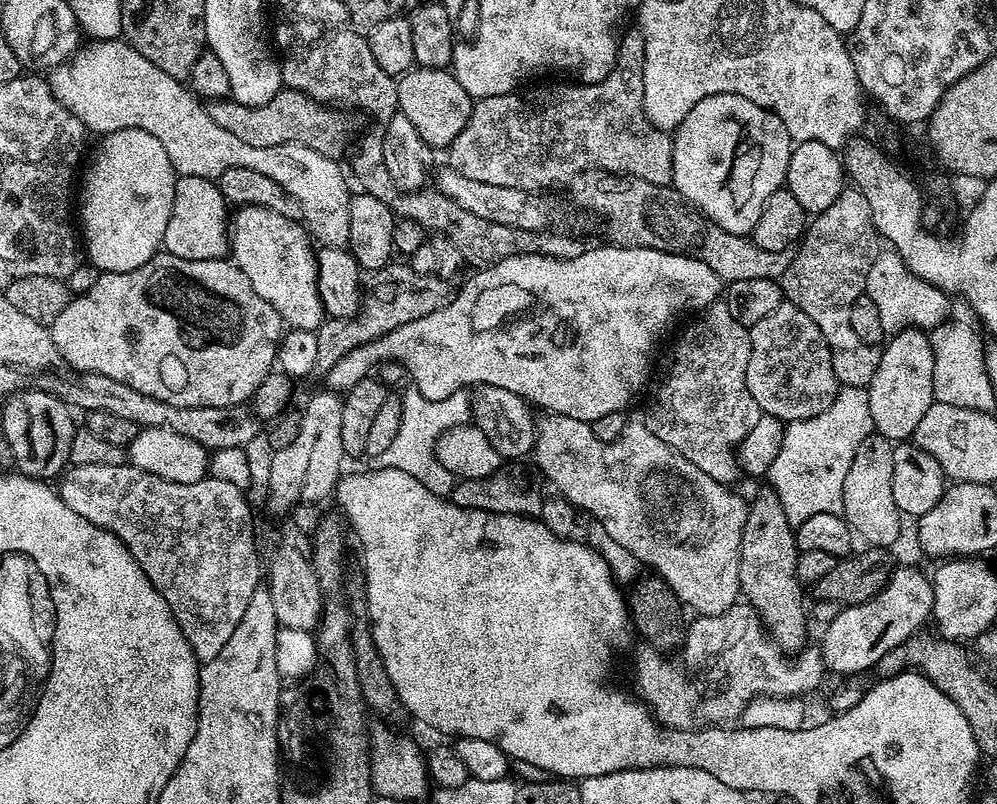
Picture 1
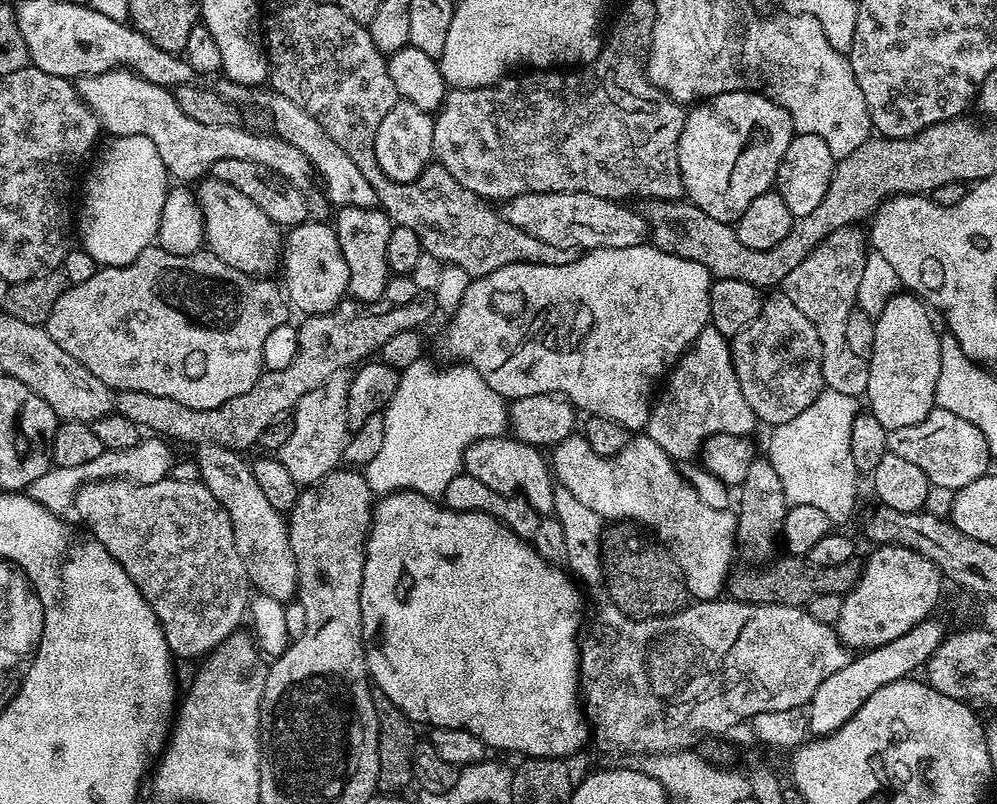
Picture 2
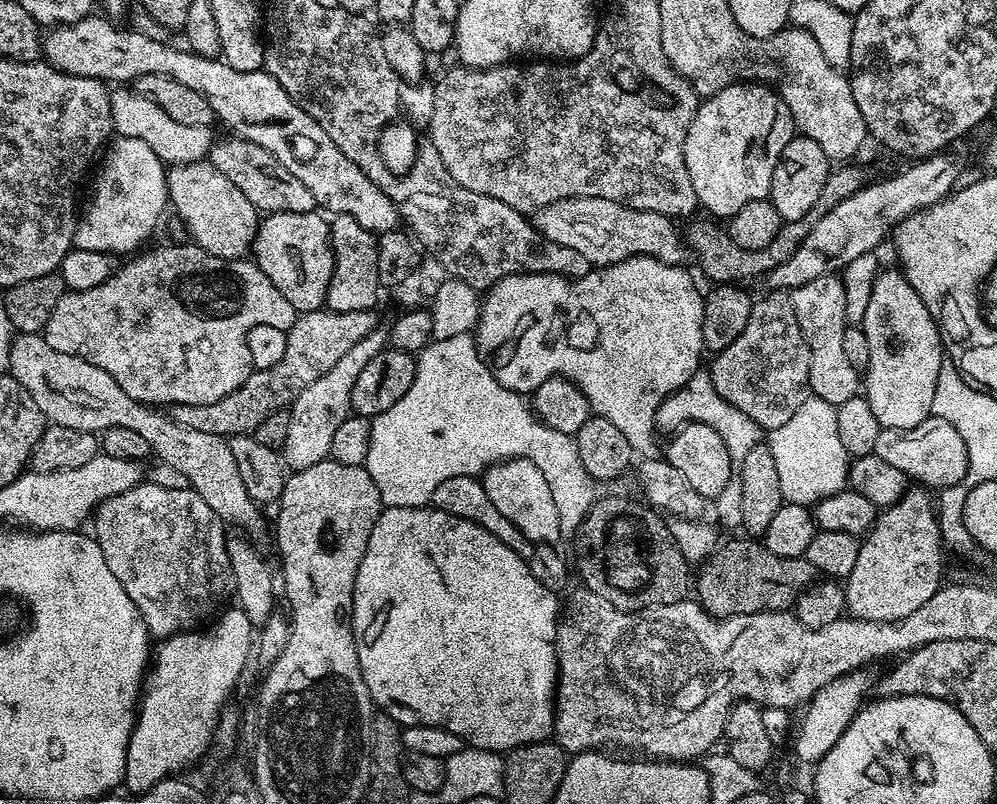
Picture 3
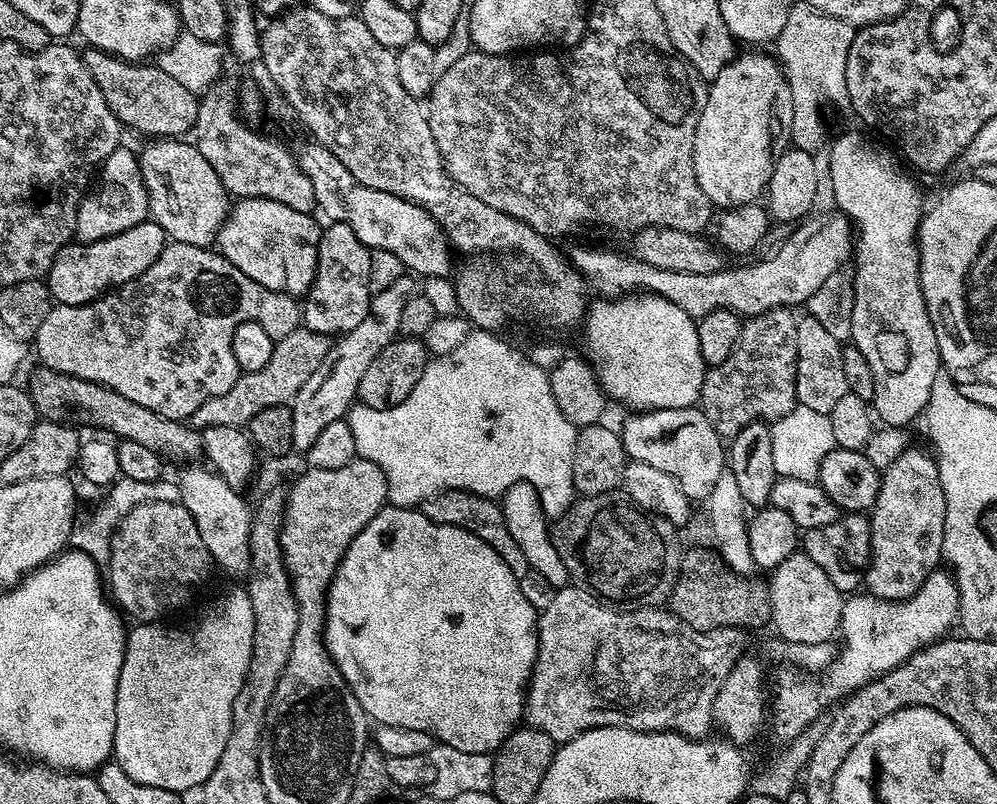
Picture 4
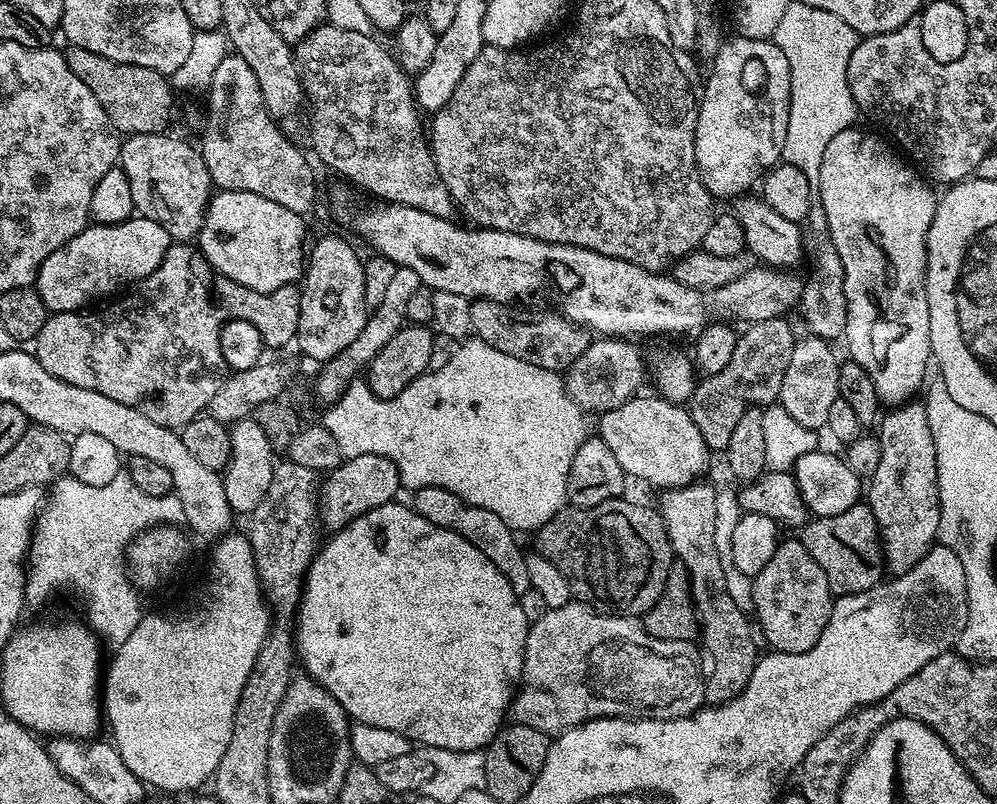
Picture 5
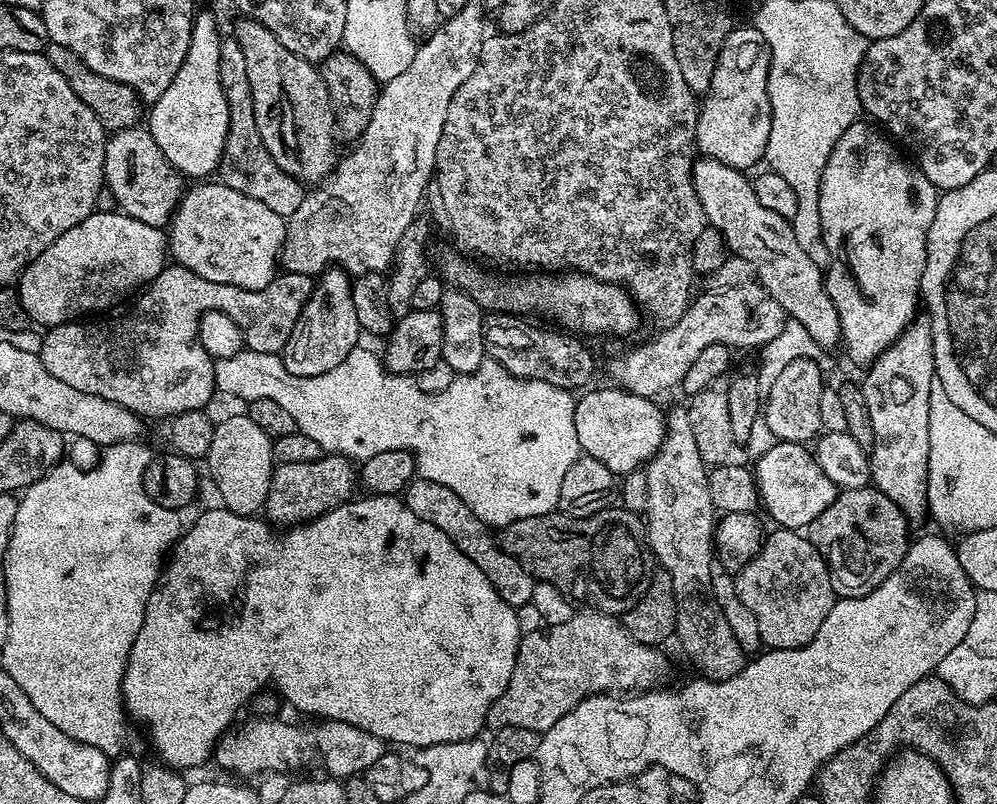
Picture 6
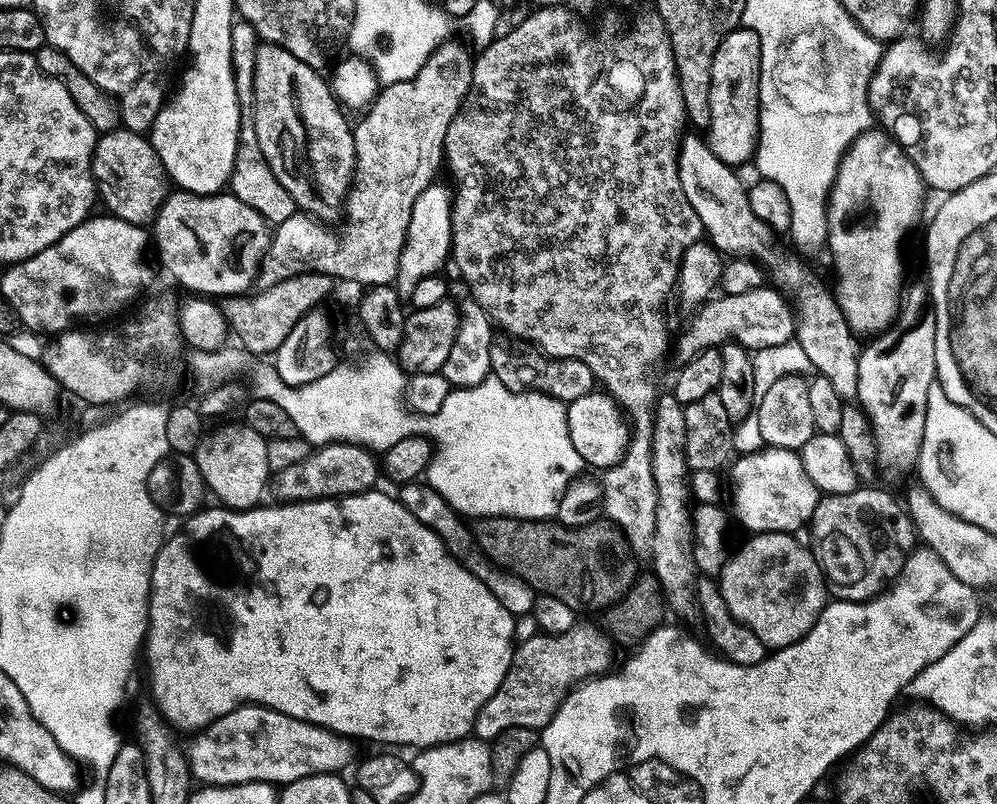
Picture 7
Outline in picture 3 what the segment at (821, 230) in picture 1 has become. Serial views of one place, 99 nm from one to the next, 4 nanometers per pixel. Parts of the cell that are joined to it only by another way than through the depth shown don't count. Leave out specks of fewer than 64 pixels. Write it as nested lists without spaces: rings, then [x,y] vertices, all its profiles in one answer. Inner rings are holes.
[[[836,274],[819,276],[791,289],[790,295],[798,326],[802,326],[802,334],[810,346],[808,386],[811,395],[835,406],[842,402],[850,402],[850,398],[861,395],[862,372],[861,369],[850,366],[842,346],[842,334],[848,324],[843,279]]]

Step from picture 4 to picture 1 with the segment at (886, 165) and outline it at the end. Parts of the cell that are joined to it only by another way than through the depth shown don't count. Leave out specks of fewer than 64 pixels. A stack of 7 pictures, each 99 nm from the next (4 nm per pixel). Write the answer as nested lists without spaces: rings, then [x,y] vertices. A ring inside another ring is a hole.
[[[903,328],[883,345],[878,370],[874,370],[874,378],[867,387],[870,417],[879,435],[893,442],[912,437],[918,422],[922,422],[922,414],[926,414],[934,402],[934,358],[929,333],[918,328]]]

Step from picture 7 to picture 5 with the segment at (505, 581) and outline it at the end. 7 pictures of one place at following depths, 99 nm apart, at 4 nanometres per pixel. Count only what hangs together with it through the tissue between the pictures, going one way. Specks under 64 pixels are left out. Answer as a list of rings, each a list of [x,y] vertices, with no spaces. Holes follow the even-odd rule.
[[[442,486],[418,488],[411,493],[411,496],[410,506],[418,514],[422,514],[422,518],[426,518],[430,522],[466,538],[466,542],[478,546],[478,550],[482,550],[482,554],[486,554],[486,558],[490,562],[494,562],[494,566],[498,566],[498,570],[506,578],[508,587],[514,589],[518,594],[531,588],[530,576],[527,574],[526,556],[524,552],[520,553],[520,546],[516,542],[518,540],[517,533],[508,528],[506,522],[502,522],[502,518],[498,518],[498,514],[490,514],[490,510],[482,510],[482,506],[474,506]]]

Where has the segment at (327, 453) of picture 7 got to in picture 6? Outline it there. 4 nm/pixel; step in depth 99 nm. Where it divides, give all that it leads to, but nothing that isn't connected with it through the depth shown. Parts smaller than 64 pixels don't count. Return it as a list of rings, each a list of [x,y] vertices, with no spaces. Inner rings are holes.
[[[326,454],[314,462],[276,464],[262,512],[276,526],[287,525],[291,516],[304,515],[300,517],[305,521],[313,520],[331,508],[348,503],[353,499],[355,488],[358,488],[358,468],[346,456]]]

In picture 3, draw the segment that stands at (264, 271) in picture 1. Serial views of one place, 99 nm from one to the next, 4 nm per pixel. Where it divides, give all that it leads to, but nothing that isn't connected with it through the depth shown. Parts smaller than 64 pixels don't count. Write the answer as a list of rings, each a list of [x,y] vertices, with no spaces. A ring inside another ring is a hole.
[[[207,162],[199,164],[173,164],[167,169],[168,175],[168,203],[171,211],[176,211],[179,223],[183,225],[183,231],[191,237],[196,247],[214,254],[220,260],[229,262],[239,261],[249,255],[256,239],[256,230],[260,227],[261,213],[256,211],[255,206],[226,178],[226,174],[220,173],[216,167]]]

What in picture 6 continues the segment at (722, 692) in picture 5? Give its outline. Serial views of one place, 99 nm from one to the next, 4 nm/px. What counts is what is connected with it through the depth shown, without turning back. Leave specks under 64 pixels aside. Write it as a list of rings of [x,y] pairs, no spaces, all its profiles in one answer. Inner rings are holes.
[[[683,403],[667,409],[664,440],[648,461],[646,471],[646,539],[655,563],[670,574],[676,603],[675,639],[680,639],[685,654],[704,671],[701,673],[707,679],[725,680],[736,676],[745,666],[746,653],[713,597],[714,531],[718,510],[712,505],[708,489],[710,468],[702,454],[698,454],[690,414]]]

